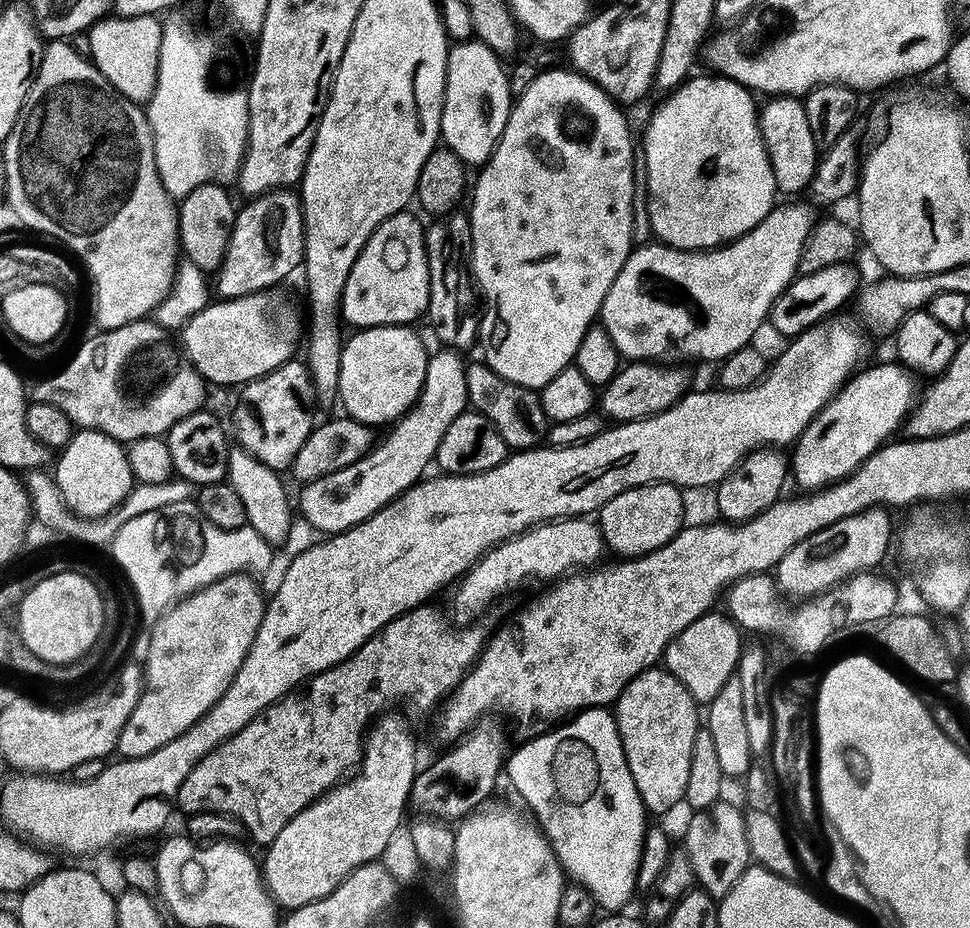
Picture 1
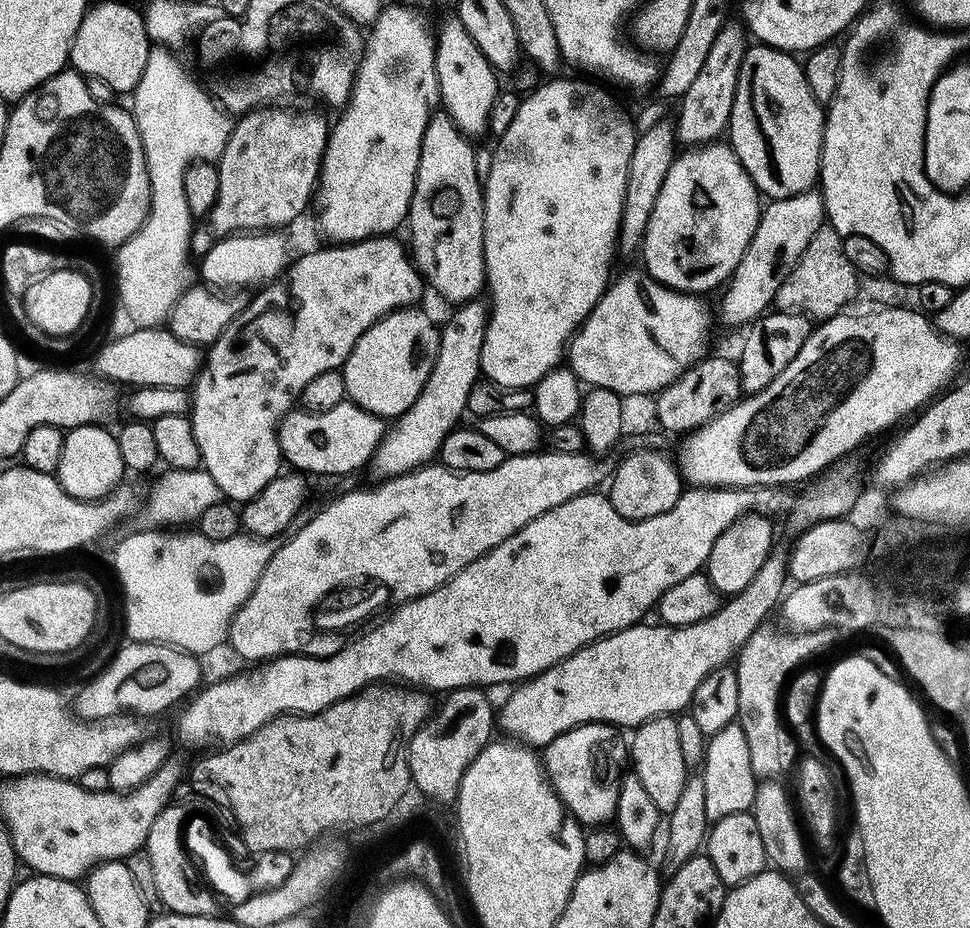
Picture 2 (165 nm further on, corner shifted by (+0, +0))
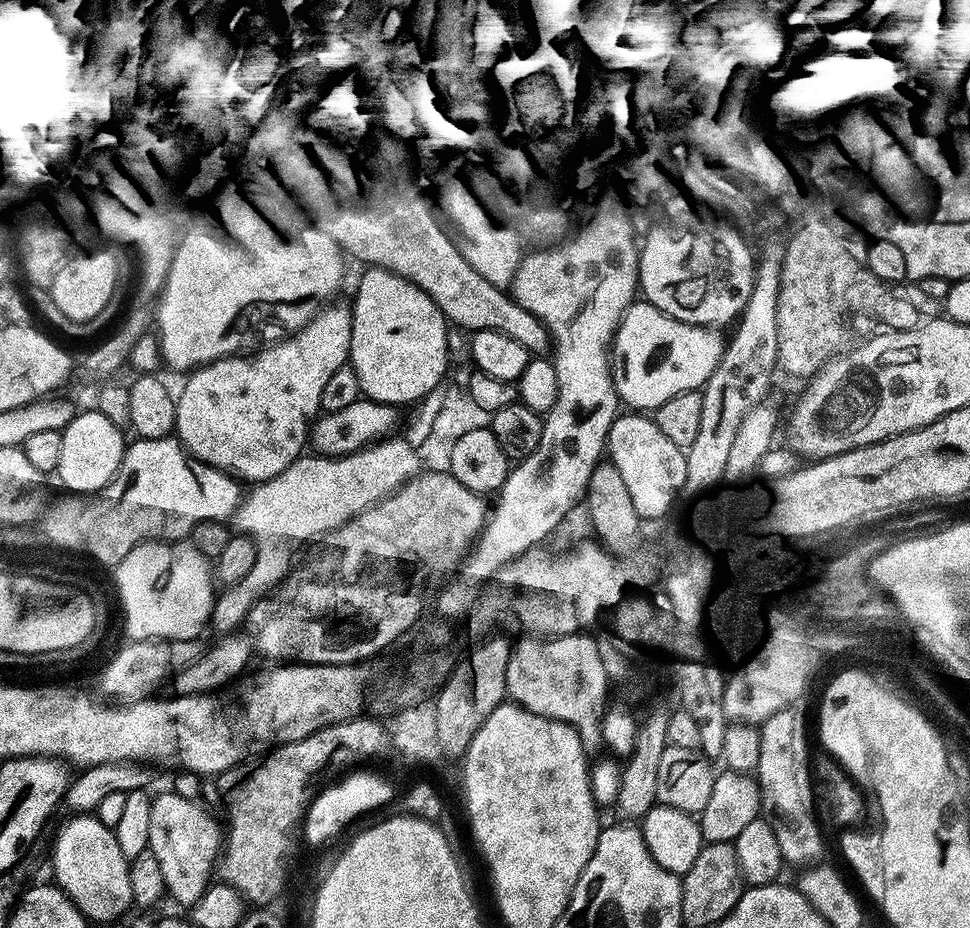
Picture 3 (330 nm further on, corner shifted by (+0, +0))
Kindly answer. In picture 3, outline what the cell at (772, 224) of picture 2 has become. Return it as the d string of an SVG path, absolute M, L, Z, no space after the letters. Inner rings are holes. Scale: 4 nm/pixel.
M633 302L625 312L611 346L612 382L616 385L617 397L632 407L629 409L655 410L662 406L662 402L666 402L666 398L703 389L704 383L711 378L712 371L718 367L720 358L724 355L725 345L722 340L720 344L720 336L716 332L719 331L708 326L684 324L673 316L665 316L653 304Z

